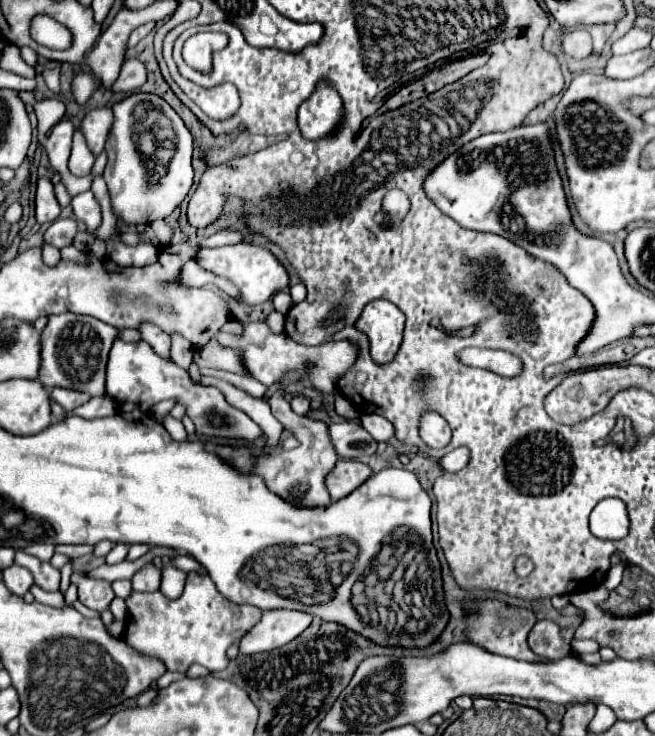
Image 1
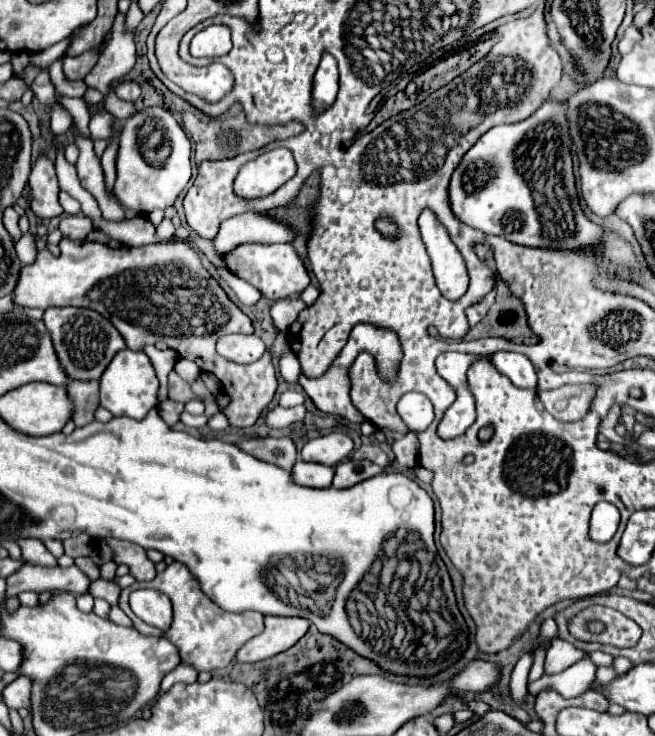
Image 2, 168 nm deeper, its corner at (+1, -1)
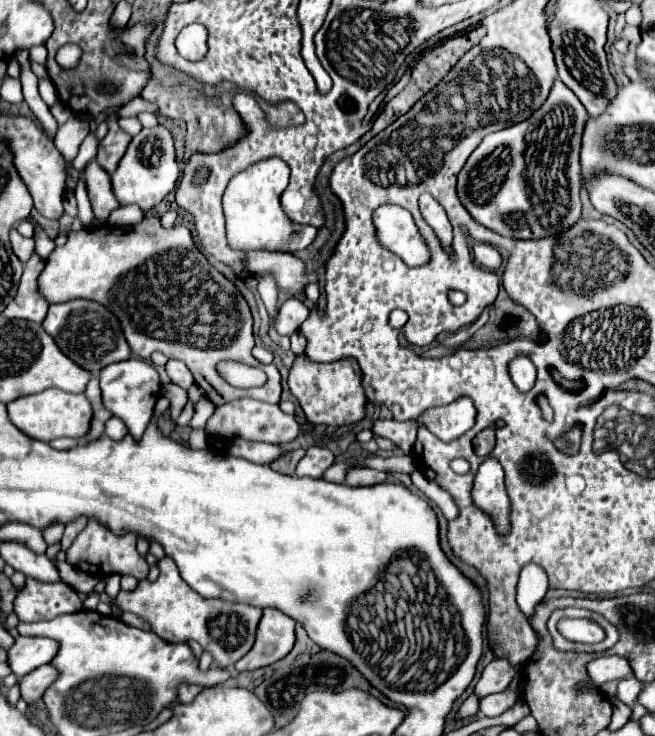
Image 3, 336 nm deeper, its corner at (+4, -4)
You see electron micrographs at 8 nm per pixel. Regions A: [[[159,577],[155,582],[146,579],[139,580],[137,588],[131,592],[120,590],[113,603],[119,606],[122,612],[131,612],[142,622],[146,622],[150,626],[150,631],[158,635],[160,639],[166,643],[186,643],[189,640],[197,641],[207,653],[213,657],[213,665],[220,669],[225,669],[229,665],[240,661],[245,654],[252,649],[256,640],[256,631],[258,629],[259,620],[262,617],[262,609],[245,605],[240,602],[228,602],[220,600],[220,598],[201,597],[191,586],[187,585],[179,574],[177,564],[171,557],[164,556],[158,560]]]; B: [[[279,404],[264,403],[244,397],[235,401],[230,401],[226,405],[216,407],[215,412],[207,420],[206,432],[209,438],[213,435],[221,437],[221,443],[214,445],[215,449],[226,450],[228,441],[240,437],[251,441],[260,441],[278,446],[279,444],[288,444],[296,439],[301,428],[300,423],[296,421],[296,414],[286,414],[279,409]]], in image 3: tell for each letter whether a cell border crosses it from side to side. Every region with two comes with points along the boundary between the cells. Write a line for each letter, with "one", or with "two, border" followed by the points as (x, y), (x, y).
A: one
B: one

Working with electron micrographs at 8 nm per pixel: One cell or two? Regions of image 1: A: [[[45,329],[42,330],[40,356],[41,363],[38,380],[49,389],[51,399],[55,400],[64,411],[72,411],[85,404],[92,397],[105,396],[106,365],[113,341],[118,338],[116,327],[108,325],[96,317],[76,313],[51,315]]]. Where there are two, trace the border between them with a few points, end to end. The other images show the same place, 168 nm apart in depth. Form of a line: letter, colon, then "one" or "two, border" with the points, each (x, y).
A: two, border (49, 389), (52, 387), (62, 387), (84, 392), (91, 397)

